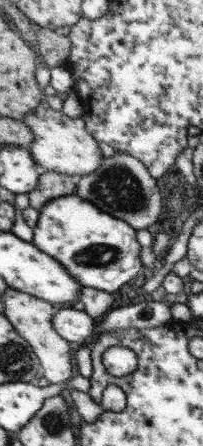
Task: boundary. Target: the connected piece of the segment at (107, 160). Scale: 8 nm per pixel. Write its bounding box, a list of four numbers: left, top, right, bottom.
[74,151,164,231]

